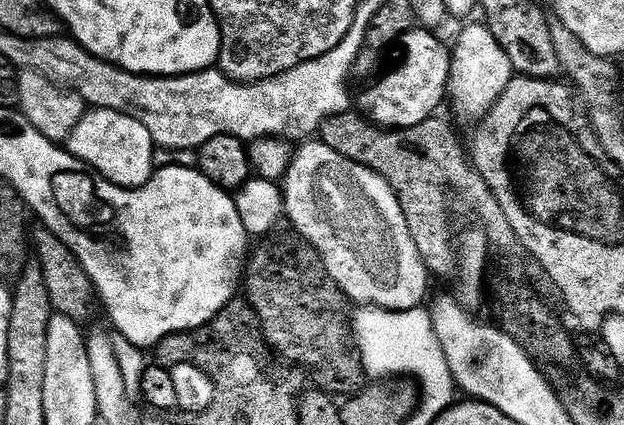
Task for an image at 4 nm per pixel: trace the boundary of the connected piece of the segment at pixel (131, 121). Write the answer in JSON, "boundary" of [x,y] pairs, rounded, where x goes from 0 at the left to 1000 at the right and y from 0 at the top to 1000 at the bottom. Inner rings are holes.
{"boundary":[[[146,254],[135,266],[133,280],[111,308],[106,351],[117,367],[138,381],[147,400],[167,409],[176,428],[191,438],[231,438],[240,419],[248,416],[252,384],[248,384],[248,353],[252,336],[240,296],[228,275],[210,264]]]}

